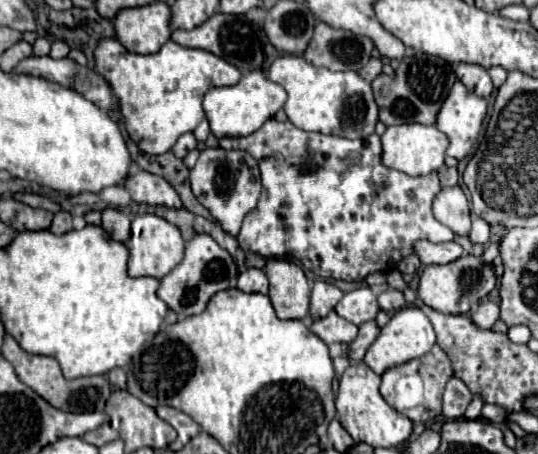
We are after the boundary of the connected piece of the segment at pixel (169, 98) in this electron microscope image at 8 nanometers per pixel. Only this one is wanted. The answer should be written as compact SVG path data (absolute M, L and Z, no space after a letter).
M105 38L95 50L97 72L109 82L119 100L119 110L129 138L147 154L163 154L173 148L177 138L193 132L205 118L201 100L211 86L233 86L241 74L223 58L199 50L185 48L167 40L155 54L133 54L123 48L117 38Z

